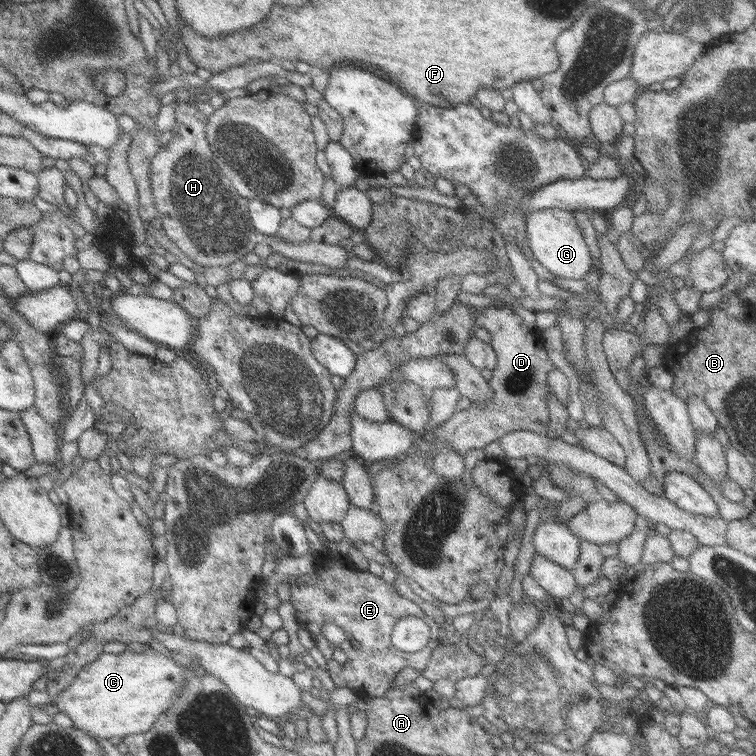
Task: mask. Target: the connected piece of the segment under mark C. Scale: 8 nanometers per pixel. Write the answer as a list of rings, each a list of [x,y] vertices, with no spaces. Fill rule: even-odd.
[[[126,650],[118,654],[103,652],[94,662],[82,668],[73,678],[72,684],[64,692],[58,694],[54,706],[72,720],[74,728],[84,731],[92,738],[108,740],[146,732],[156,719],[172,706],[182,690],[181,687],[185,686],[186,669],[178,662],[174,664],[170,658],[172,657],[166,651],[164,653],[158,651],[136,653]]]

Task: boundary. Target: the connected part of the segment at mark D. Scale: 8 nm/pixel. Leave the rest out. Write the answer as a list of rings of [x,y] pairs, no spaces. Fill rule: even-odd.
[[[490,305],[482,308],[473,308],[474,328],[484,328],[491,334],[490,346],[495,350],[498,356],[498,364],[492,371],[492,379],[488,380],[492,387],[494,396],[483,402],[472,402],[468,409],[458,410],[452,413],[449,420],[445,420],[441,425],[435,428],[433,440],[437,446],[447,446],[456,454],[464,457],[468,450],[480,450],[488,446],[490,442],[494,442],[502,438],[509,432],[517,430],[527,430],[528,426],[538,426],[538,424],[546,424],[550,419],[550,390],[547,388],[547,372],[556,368],[548,358],[546,349],[538,346],[538,338],[533,332],[528,331],[522,319],[514,313],[508,306]]]

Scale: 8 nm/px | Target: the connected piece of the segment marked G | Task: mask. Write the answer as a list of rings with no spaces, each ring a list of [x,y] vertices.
[[[560,208],[534,210],[526,215],[526,232],[533,257],[553,275],[582,280],[593,268],[595,261],[572,212]]]

